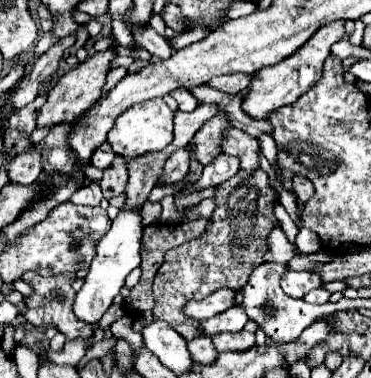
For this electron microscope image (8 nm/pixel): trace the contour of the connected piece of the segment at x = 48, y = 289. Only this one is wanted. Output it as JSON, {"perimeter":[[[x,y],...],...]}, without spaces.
{"perimeter":[[[24,272],[20,276],[26,284],[32,286],[32,294],[24,300],[26,302],[26,310],[22,312],[22,316],[26,318],[28,324],[32,326],[54,326],[58,328],[68,340],[76,340],[76,338],[92,338],[94,334],[94,328],[92,326],[86,326],[84,322],[78,322],[78,318],[74,318],[74,312],[72,312],[72,304],[74,304],[74,296],[76,292],[72,290],[72,280],[74,280],[74,274],[58,274],[58,276],[50,276],[50,278],[40,278],[40,274],[34,274],[34,272]]]}

